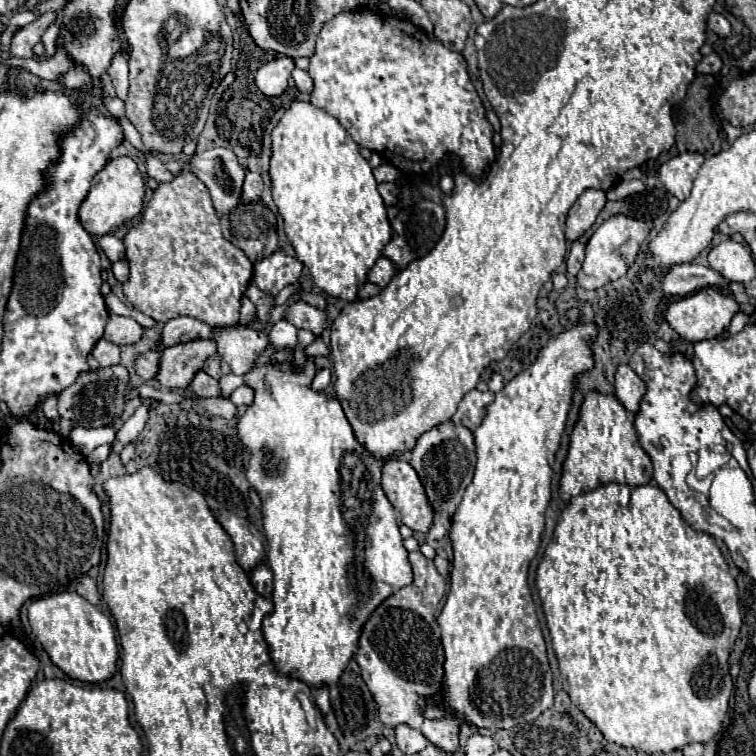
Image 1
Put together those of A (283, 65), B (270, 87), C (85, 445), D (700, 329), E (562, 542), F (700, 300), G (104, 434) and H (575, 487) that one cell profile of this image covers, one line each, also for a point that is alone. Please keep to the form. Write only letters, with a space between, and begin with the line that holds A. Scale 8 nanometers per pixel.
A B
C G
D F
E
H

